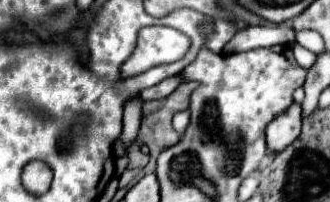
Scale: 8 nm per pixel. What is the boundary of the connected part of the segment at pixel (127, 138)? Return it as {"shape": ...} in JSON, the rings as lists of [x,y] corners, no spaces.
{"shape":[[[141,98],[129,100],[125,104],[125,114],[123,114],[123,132],[117,138],[117,142],[113,144],[113,152],[117,158],[123,158],[127,154],[129,144],[135,142],[141,118],[143,118],[143,100]]]}

